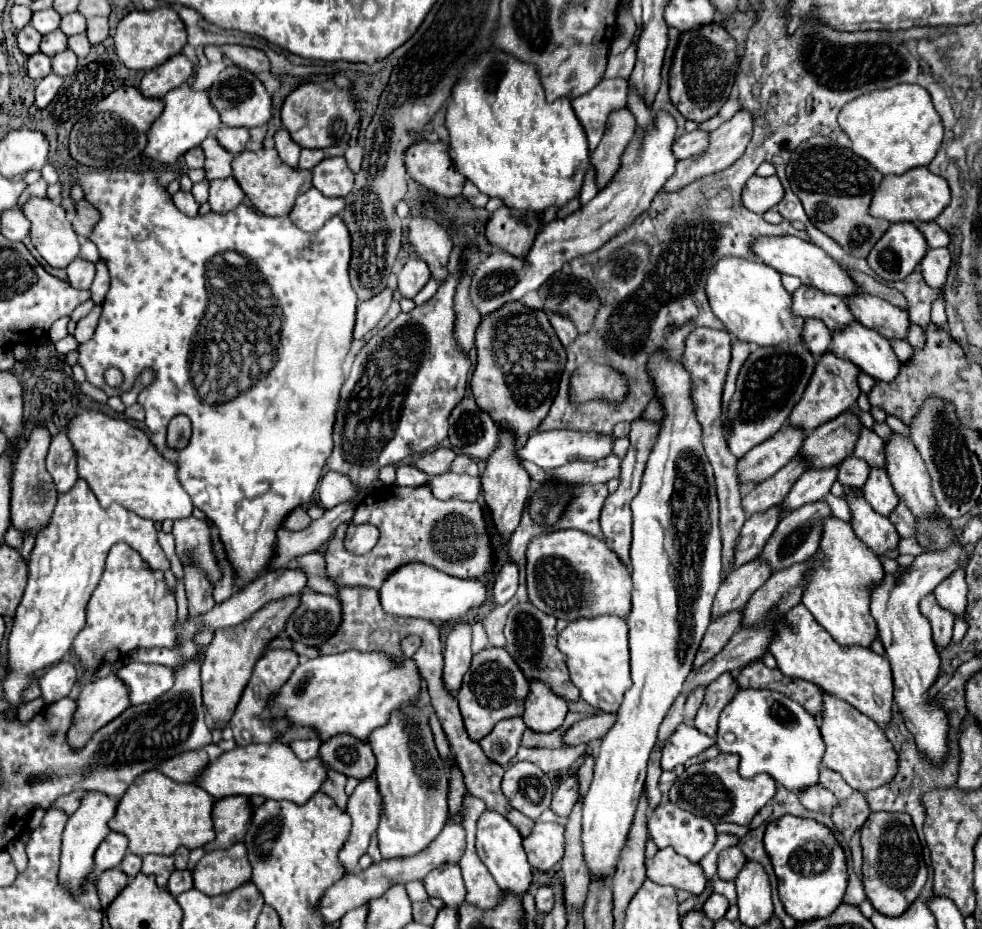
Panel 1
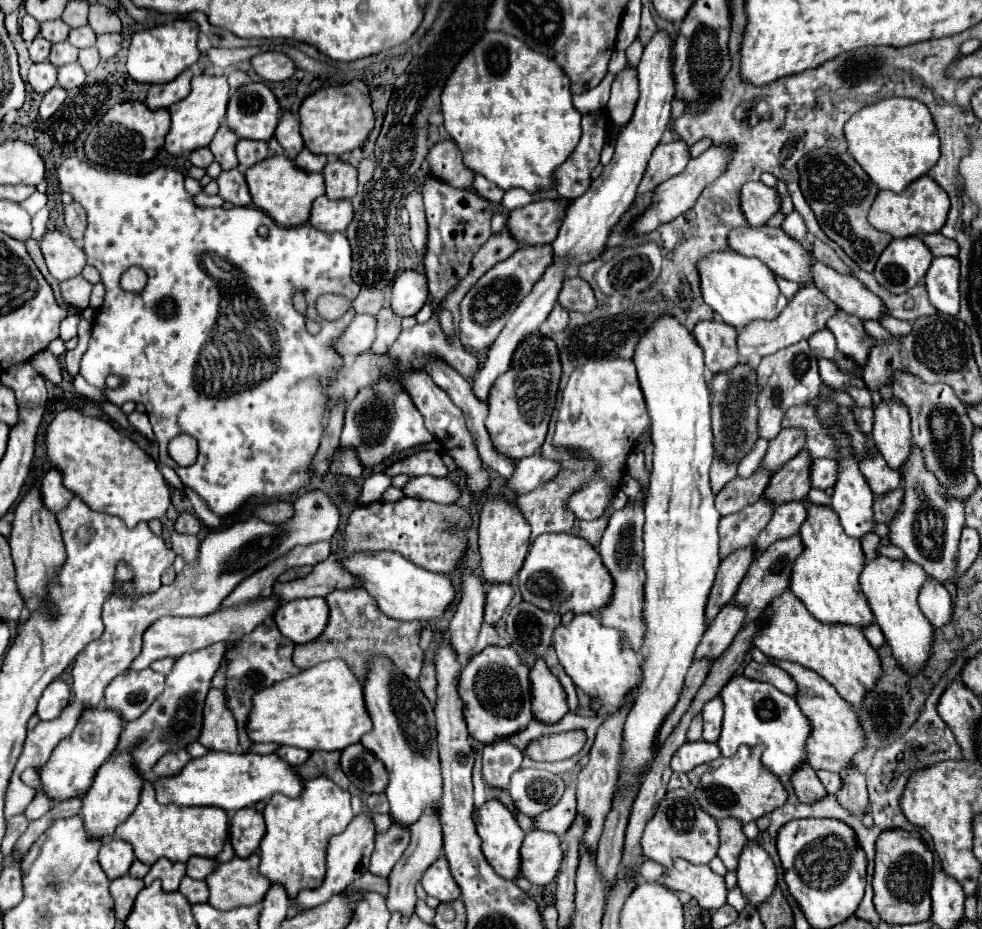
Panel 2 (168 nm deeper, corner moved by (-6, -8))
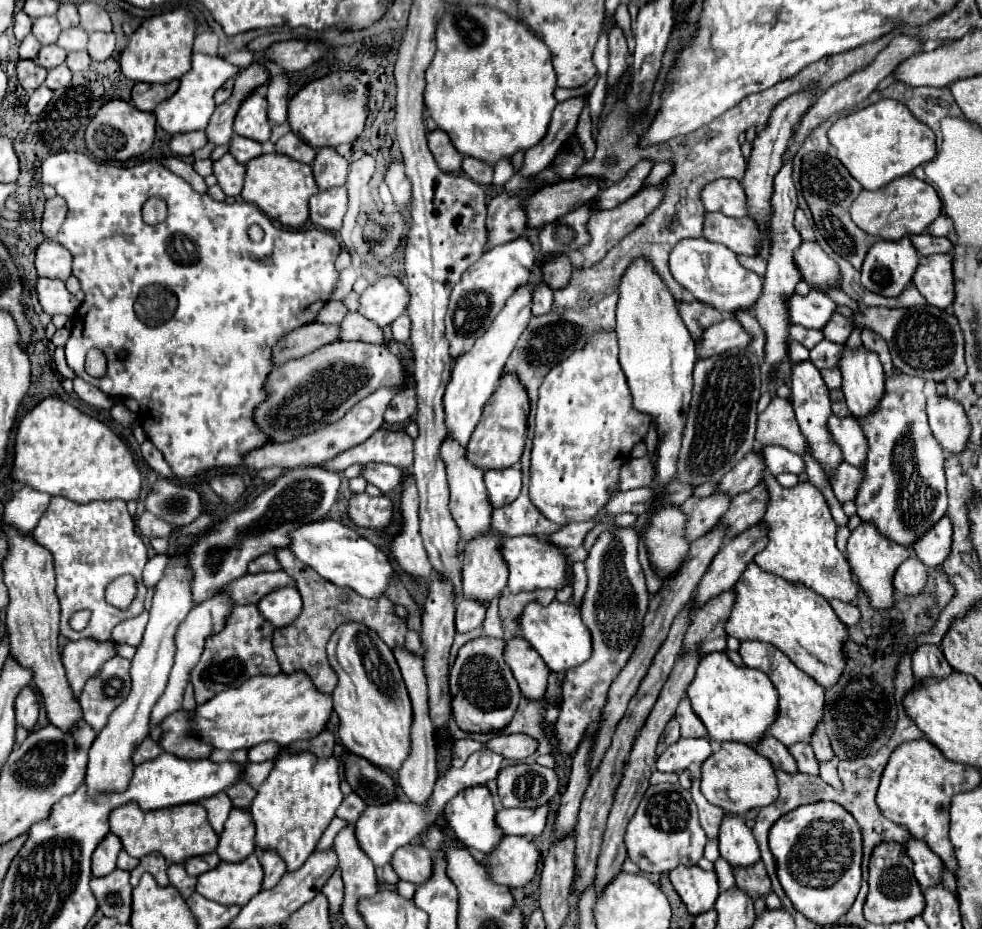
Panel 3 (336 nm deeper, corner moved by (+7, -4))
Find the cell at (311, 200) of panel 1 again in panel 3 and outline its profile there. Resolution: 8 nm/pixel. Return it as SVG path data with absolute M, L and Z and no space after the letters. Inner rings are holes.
M329 188L311 196L309 208L313 224L323 226L325 230L339 230L347 212L347 188Z

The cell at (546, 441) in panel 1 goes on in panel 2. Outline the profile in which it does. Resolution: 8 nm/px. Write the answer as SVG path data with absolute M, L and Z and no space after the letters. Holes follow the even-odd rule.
M536 452L534 456L526 456L516 464L516 472L508 480L508 486L512 486L516 494L526 494L538 484L556 478L558 472L560 472L560 462L548 460L540 452Z

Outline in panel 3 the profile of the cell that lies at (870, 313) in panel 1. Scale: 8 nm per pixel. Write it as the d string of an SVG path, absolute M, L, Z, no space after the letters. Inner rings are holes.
M801 242L797 252L793 252L793 260L811 288L821 290L827 286L839 286L841 274L837 262L829 258L817 242Z

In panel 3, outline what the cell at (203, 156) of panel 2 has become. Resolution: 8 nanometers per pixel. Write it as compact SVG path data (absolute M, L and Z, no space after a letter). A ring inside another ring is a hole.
M197 130L197 132L185 132L185 134L177 134L169 140L169 148L173 154L177 156L191 156L195 150L203 148L207 144L207 134L205 130Z

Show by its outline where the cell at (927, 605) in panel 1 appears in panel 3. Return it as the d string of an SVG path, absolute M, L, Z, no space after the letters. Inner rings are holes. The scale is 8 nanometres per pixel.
M911 556L905 562L901 562L899 568L895 570L893 588L903 596L915 596L917 592L923 590L925 580L927 580L925 566L921 564L921 560L917 560L917 556Z

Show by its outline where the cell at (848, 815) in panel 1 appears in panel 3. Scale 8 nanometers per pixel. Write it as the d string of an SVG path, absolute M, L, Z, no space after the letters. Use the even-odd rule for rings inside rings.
M821 726L815 728L815 732L811 734L811 742L809 744L811 744L811 748L813 748L813 752L815 752L819 762L833 758L833 750L831 750L829 738L827 738L827 734L825 734L825 730Z

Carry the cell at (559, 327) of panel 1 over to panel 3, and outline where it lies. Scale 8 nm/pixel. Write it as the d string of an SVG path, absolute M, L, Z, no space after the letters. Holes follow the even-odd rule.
M537 282L533 288L533 316L549 312L551 304L553 304L553 290L549 290L547 284Z

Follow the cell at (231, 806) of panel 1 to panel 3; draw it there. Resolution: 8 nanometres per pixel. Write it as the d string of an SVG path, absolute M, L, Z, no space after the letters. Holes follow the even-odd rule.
M233 808L225 822L225 830L219 836L217 854L225 862L241 862L253 850L255 850L253 818L249 816L249 812L241 808Z

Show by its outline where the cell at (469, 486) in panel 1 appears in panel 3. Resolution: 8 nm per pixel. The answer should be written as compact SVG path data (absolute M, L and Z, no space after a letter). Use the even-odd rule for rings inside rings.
M365 464L361 476L377 486L381 492L397 492L401 488L401 480L405 478L405 470L393 468L391 464Z

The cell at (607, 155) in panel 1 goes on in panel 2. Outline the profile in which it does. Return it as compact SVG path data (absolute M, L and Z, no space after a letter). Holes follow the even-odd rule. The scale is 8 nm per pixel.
M626 68L620 74L616 74L616 80L612 84L612 96L606 106L618 130L630 122L636 100L638 100L638 78L632 68Z

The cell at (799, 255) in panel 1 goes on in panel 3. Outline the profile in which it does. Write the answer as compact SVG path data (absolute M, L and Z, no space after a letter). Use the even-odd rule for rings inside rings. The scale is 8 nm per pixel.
M705 214L705 222L703 222L703 236L711 242L721 242L725 244L729 250L733 250L735 254L749 254L755 256L759 252L757 242L761 240L761 230L759 224L753 218L729 218L723 214Z

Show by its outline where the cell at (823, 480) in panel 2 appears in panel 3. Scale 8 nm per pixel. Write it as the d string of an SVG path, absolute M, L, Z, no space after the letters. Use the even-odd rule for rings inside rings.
M761 446L759 452L763 456L767 470L773 472L773 476L777 476L781 472L791 472L791 474L805 472L803 458L799 454L785 452L785 448L769 448L769 446Z

